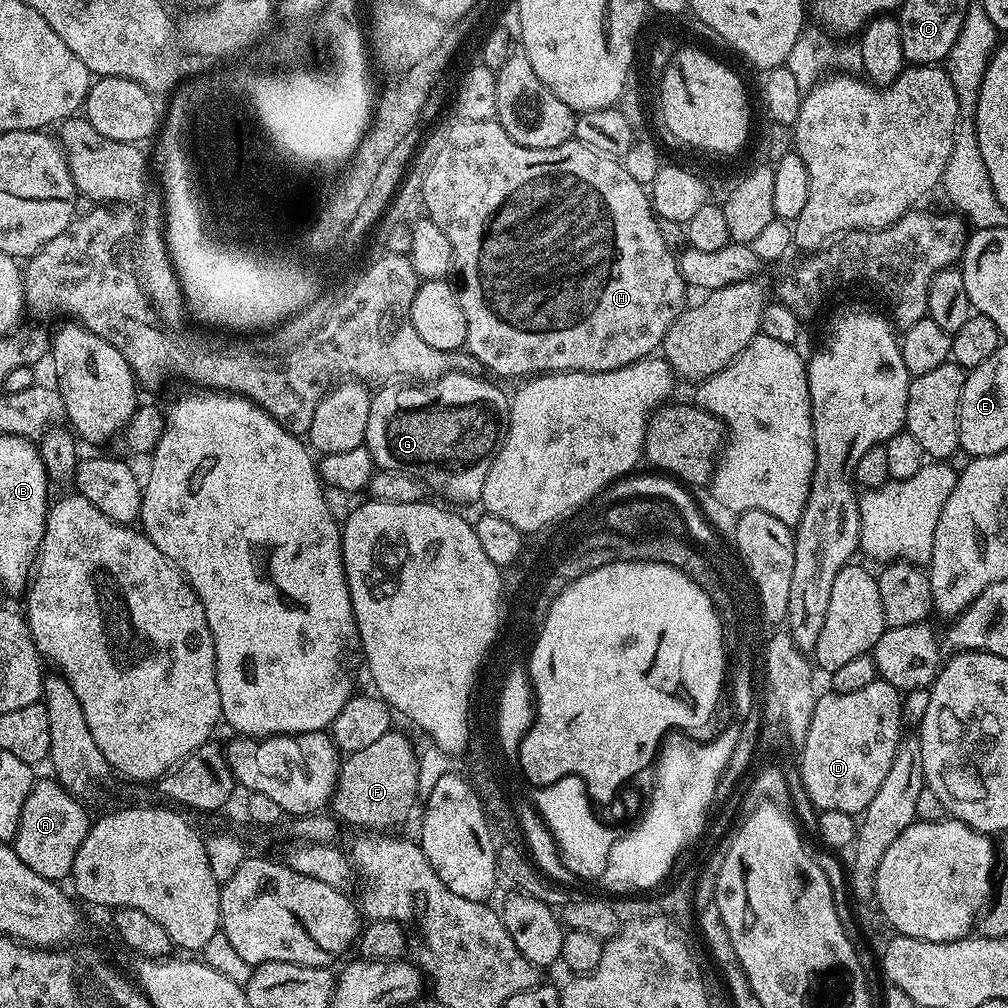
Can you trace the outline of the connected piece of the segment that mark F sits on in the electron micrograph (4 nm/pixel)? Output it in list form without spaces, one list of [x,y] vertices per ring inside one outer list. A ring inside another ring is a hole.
[[[390,730],[377,738],[370,746],[357,752],[347,753],[340,765],[340,773],[336,779],[336,788],[332,792],[330,801],[331,811],[337,821],[346,820],[350,824],[357,824],[360,830],[384,830],[390,824],[396,824],[412,807],[420,796],[420,781],[422,779],[422,760],[416,757],[416,748],[397,730]]]

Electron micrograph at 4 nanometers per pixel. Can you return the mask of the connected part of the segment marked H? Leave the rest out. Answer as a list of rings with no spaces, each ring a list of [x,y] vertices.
[[[497,119],[486,122],[464,120],[464,127],[456,128],[451,140],[448,140],[447,148],[439,154],[439,159],[426,172],[425,184],[421,188],[423,211],[427,219],[433,220],[442,234],[450,238],[452,267],[454,276],[460,279],[458,295],[468,327],[466,348],[481,369],[489,368],[498,376],[524,376],[520,378],[550,372],[609,372],[651,357],[655,353],[652,351],[655,348],[657,351],[663,345],[668,327],[686,307],[686,285],[677,257],[674,252],[672,256],[664,241],[661,221],[652,207],[645,185],[634,182],[617,157],[594,150],[594,146],[586,146],[586,142],[575,138],[553,148],[518,146],[518,142],[506,134]]]

